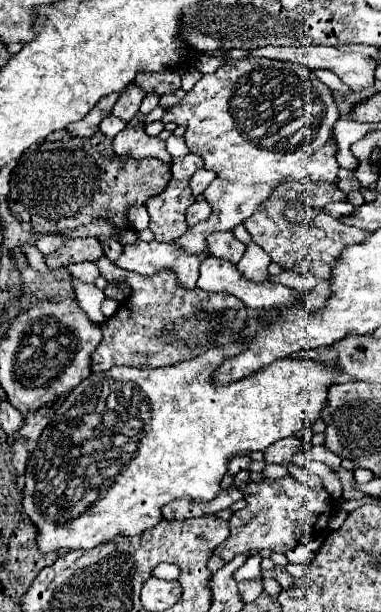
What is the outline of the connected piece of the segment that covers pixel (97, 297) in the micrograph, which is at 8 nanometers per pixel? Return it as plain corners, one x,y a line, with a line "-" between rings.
78,279
72,281
74,289
76,289
76,299
78,299
78,305
84,309
87,316
96,323
103,323
106,318
101,312
102,301
106,299
104,291
100,291
96,285
86,285

